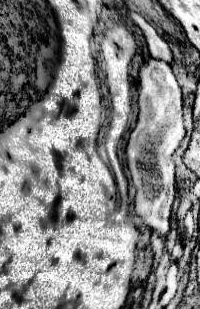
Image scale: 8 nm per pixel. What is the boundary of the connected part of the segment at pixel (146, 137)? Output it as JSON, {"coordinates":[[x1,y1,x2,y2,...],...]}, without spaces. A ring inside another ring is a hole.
{"coordinates":[[148,58,140,68,138,78,138,122,130,132,126,158,128,168,132,174,132,184,136,188,134,208,140,220,160,234,162,240,170,234,170,216,172,204,176,198,176,176,174,176,174,162,172,154,178,148,180,140,184,138,184,122,182,122,182,92,172,74,170,64]]}

